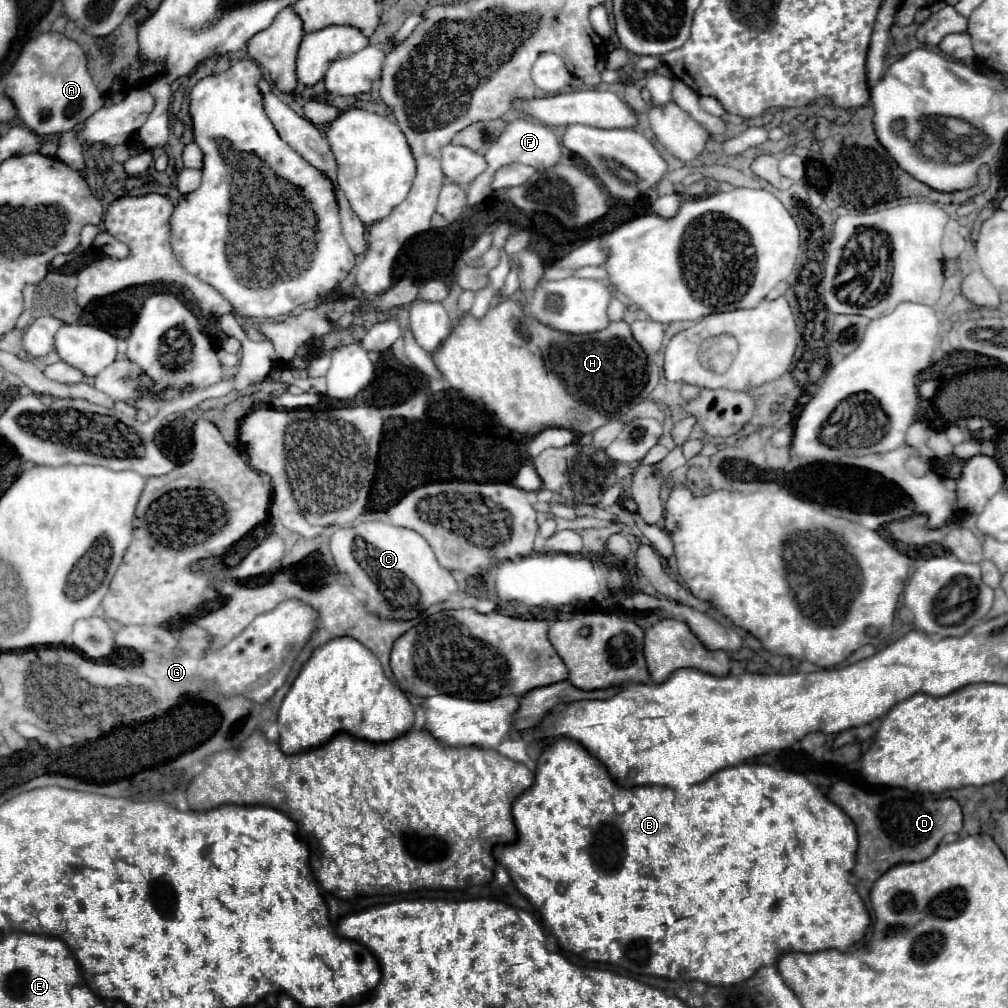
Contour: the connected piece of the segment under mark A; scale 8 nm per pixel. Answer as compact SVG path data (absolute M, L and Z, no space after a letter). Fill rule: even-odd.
M48 31L48 33L42 33L38 37L32 37L30 41L26 41L18 59L14 61L14 65L10 67L10 71L4 79L4 93L14 103L16 113L24 121L24 125L44 137L74 129L80 119L86 119L88 115L92 115L94 111L98 111L104 105L104 95L96 89L96 83L92 81L92 75L88 73L86 53L82 51L82 47L76 41L72 41L66 35L56 33L56 31Z

